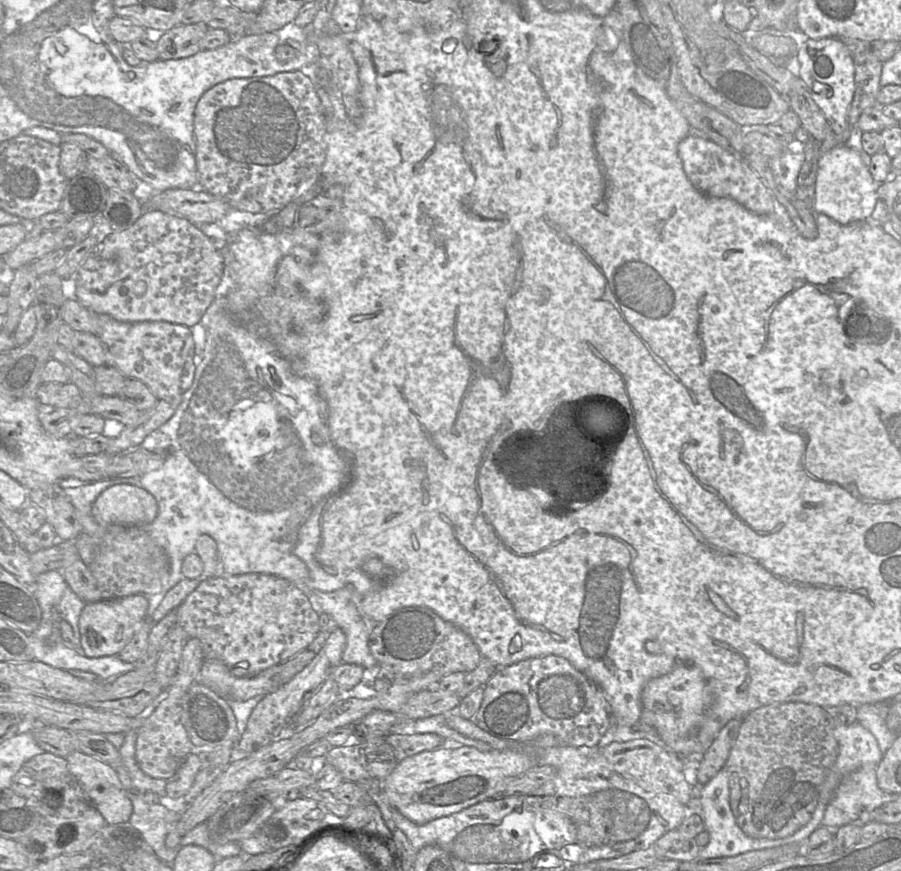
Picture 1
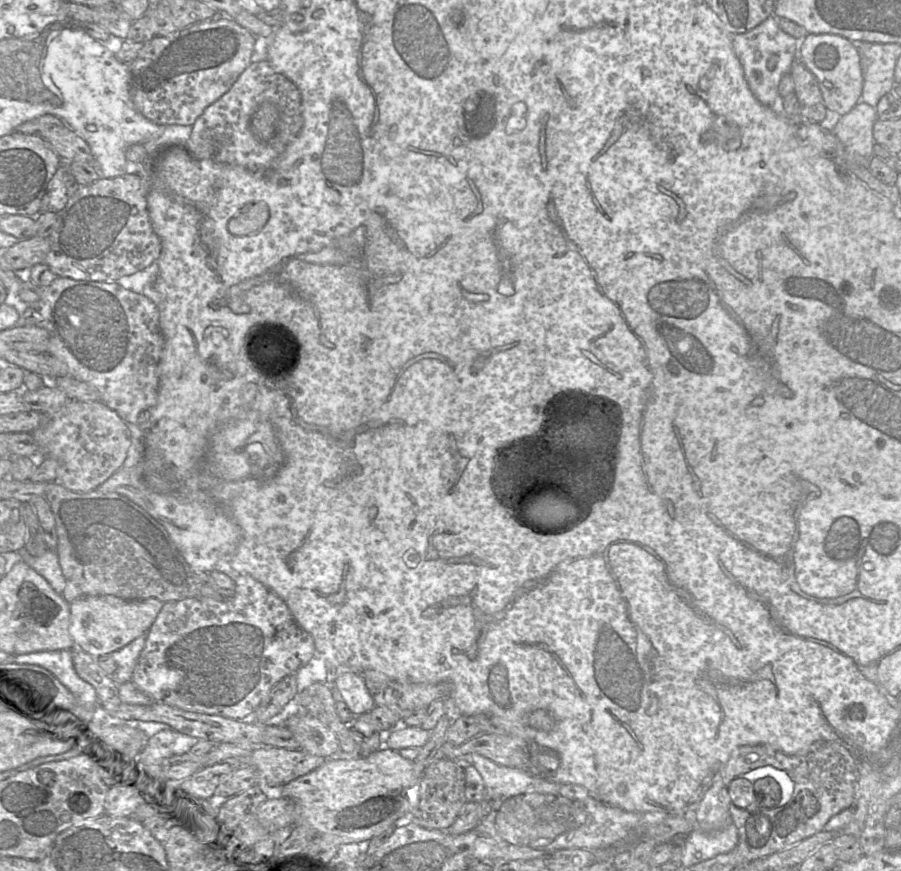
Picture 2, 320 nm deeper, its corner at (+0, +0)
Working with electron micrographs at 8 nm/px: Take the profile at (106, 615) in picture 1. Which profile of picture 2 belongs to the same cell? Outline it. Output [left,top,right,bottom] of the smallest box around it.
[70,595,163,656]

